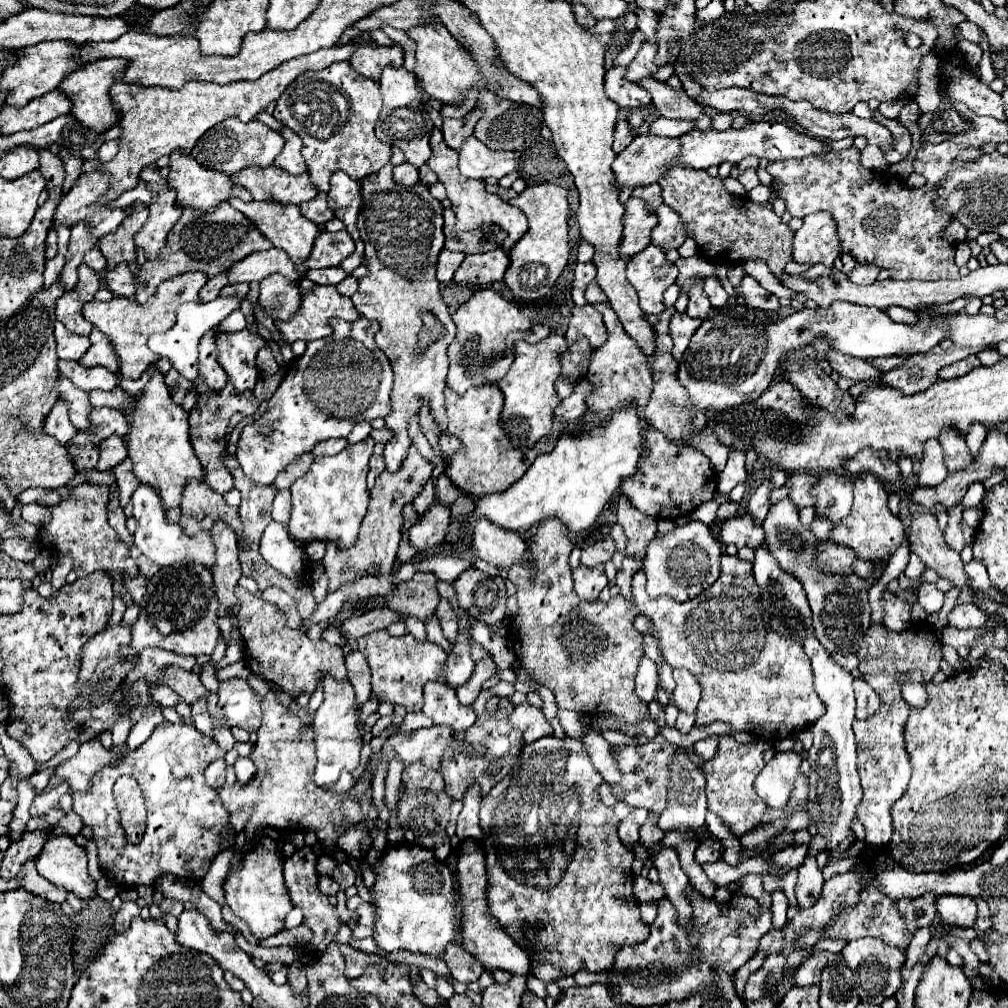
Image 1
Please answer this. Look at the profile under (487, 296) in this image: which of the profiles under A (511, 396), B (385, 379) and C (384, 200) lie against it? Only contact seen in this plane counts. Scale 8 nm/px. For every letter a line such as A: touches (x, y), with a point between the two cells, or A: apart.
A: touches (509, 366)
B: apart
C: touches (447, 348)

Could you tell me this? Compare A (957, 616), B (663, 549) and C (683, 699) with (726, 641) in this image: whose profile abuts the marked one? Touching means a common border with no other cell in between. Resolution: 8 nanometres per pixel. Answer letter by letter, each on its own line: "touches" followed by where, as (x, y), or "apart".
A: apart
B: touches (676, 599)
C: touches (697, 683)

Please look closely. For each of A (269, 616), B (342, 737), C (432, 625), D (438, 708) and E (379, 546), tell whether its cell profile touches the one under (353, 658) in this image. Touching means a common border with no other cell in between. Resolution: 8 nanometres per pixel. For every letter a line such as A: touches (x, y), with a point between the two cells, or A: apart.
A: touches (345, 667)
B: touches (354, 691)
C: apart
D: apart
E: apart

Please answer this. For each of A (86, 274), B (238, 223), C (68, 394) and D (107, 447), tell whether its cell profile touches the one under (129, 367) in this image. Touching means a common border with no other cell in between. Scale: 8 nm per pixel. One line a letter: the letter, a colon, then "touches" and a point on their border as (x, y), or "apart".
A: touches (83, 316)
B: touches (170, 279)
C: apart
D: apart

